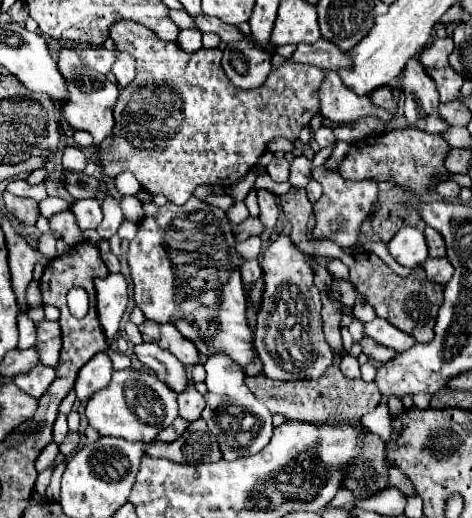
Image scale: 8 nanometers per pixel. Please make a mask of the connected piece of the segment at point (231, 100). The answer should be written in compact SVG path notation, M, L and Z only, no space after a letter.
M117 20L109 30L111 40L115 42L117 50L125 50L125 52L131 52L137 60L137 76L131 84L127 84L119 98L117 98L117 104L115 104L115 136L113 136L113 144L111 144L111 160L105 162L103 156L101 156L101 164L103 164L103 170L105 174L109 176L117 176L121 174L123 170L129 170L135 174L135 178L141 182L143 188L147 188L151 194L163 194L169 198L169 202L173 204L185 204L191 194L193 194L193 188L199 186L199 184L211 184L211 186L231 186L235 184L237 180L241 180L257 162L259 158L263 156L263 152L267 150L267 142L271 138L287 138L287 140L297 140L299 136L299 130L319 112L319 98L317 98L317 88L323 80L323 70L315 68L315 66L309 66L309 64L297 64L297 62L285 62L283 66L279 66L277 70L271 72L271 76L267 78L267 82L255 90L237 90L225 76L223 68L221 68L221 56L223 52L219 48L201 48L197 50L195 54L189 54L185 50L181 50L175 42L163 42L159 40L149 28L133 22L133 20Z

